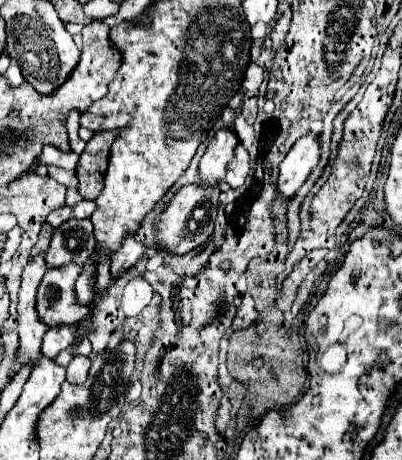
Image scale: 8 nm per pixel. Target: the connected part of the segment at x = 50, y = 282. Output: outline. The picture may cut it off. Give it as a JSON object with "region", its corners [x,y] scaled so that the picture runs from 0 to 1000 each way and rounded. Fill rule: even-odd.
{"region":[[[167,574],[157,583],[117,587],[92,630],[92,683],[122,713],[157,704],[192,704],[221,674],[187,652],[187,609],[201,578]]]}

